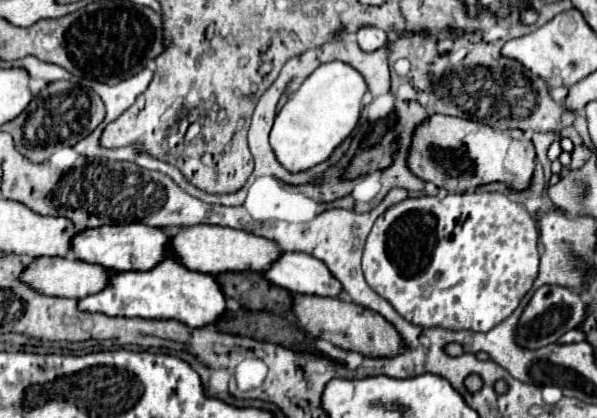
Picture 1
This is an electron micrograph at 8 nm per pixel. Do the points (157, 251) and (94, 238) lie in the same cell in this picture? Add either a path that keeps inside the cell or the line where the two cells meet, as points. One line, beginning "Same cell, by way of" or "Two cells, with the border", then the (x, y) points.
Same cell, by way of (136, 236), (120, 240), (107, 245)

